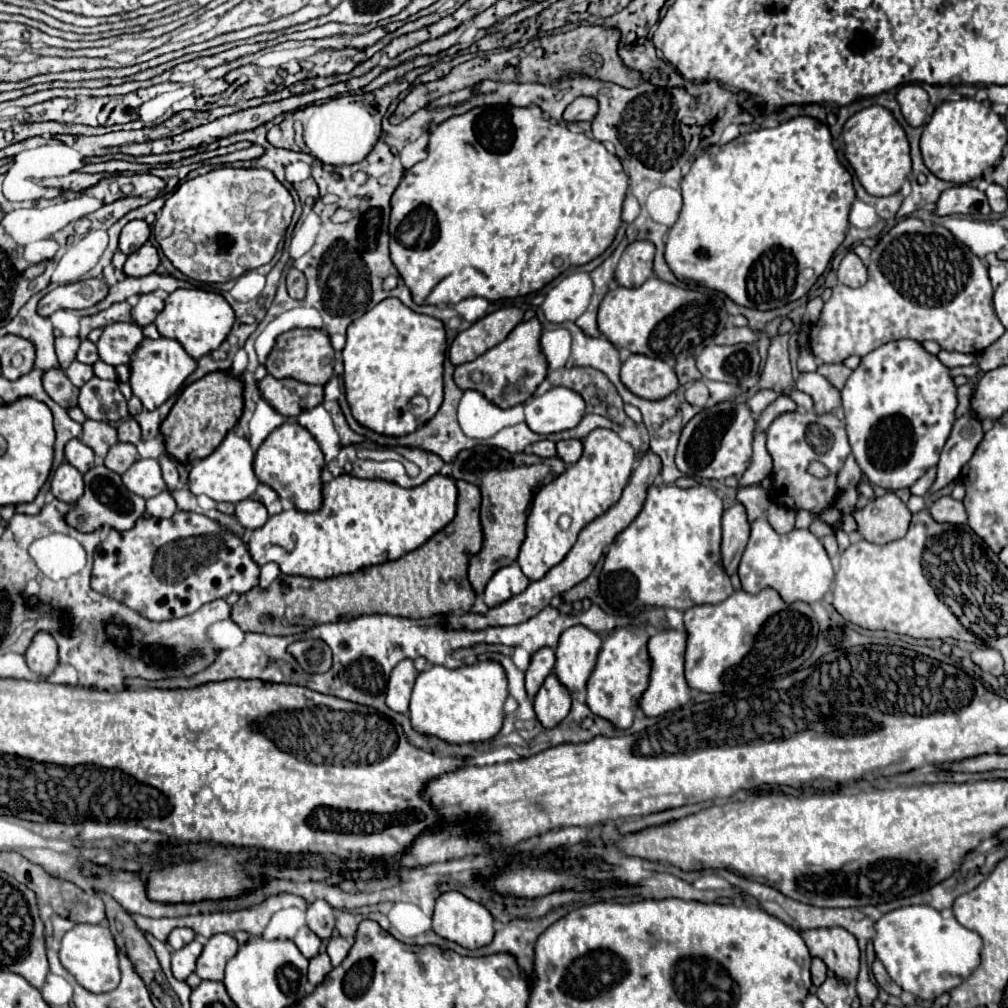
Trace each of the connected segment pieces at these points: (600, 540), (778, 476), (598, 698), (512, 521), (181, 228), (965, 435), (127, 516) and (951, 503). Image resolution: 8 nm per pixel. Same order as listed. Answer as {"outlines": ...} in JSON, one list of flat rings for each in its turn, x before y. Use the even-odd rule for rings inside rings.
{"outlines":[[[646,450,646,452,642,454,642,458,640,458,636,470,632,472,632,478,630,478,628,486,624,488,622,498,620,498,620,500,618,500,606,514,602,514,602,516,598,516,596,520,592,520,592,522,580,532,576,544,572,546,572,550,568,552,568,556,566,556,558,566,554,566,542,580,530,582,530,586,528,586,522,594,510,598,508,602,504,602,504,604,498,606,498,608,490,608,490,610,486,610,484,614,478,614,478,612,468,612,468,614,460,614,460,616,450,614,448,620,446,620,448,628,482,630,482,628,488,628,488,626,520,624,520,622,532,618,538,610,546,608,546,606,552,602,554,596,560,596,562,592,570,590,572,586,580,584,580,582,582,582,584,578,588,578,588,574,594,570,596,562,598,562,600,556,604,554,604,548,610,546,610,544,614,542,614,538,616,538,622,530,626,530,626,528,630,526,630,522,636,518,636,514,642,510,646,492,648,492,648,488,654,484,654,478,660,474,660,470,662,470,662,462,660,462,660,458,658,458,656,454,652,454,652,450]],[[794,410,788,414,780,414,780,418,776,418,766,428,766,450,774,462,772,486,770,486,772,500,794,512,808,510,814,518,812,524,808,526,808,530,812,534,816,534,818,538,836,534,834,526,820,520,820,514,824,510,828,510,840,494,840,488,836,484,836,474,838,474,840,466,844,464,846,456,850,454,850,442,848,442,848,434,844,430,844,422,838,420,834,414,820,416,812,410],[816,460,822,462,830,470,830,476,816,478,808,472,808,466]],[[620,628,606,636,602,650,598,654,596,668,586,686,586,704,588,708,608,720,616,730,628,730,632,726,634,712,638,708,638,700,648,686,648,672,650,672,650,658,648,658,648,634,638,628]],[[478,446,472,450,462,450,452,462,452,478,466,480,476,484,482,490,482,530,484,546,478,556,470,560,468,578,478,596,484,592,488,578,496,570,510,566,518,558,518,550,526,538,526,522,532,508,532,498,538,488,552,482,566,470,566,464,560,458,540,458,536,454,510,454,502,448]],[[218,168,180,184,152,224,166,258,192,280,216,284,268,264,294,214,290,192,268,170]],[[964,414,962,418,958,418,954,422,952,434,950,434,950,438,940,454,940,462,936,466,936,470,938,470,936,482,928,490,928,496,938,492,940,488,948,486,950,482,954,482,960,476,962,466,972,458,982,436,984,436,982,424,972,414]],[[94,466,90,472,84,474,84,494,70,506,72,506,72,510,66,512,64,520,68,522,68,526,72,526,84,534,96,532,104,526,120,530,120,532,132,530,132,526,136,526,136,522,140,518,144,518,144,512,146,512,146,500,138,494,132,494,122,484,120,476,112,470,108,470,106,466]],[[944,496,936,502,932,502,930,514,936,522,948,522,948,524,966,524,966,520,968,520,964,504,950,496]]]}

